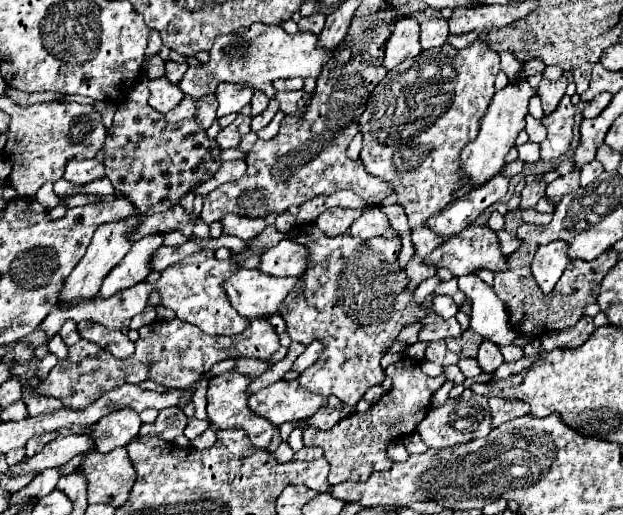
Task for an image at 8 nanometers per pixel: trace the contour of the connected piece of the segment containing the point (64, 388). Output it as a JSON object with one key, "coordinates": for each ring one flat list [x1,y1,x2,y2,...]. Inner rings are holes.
{"coordinates":[[178,318,166,322,166,320,154,320,152,324,146,324,140,328,140,338,136,340,136,352,128,358,114,358,110,352,106,352,102,346,80,340,78,344,70,346,68,358,54,366,48,374,46,382,38,386,38,396,52,396,62,400,66,408,86,408,94,400,98,400,102,394,110,392,118,384,140,384,144,380,154,380,162,386,170,388,188,388,192,386,204,372,210,370,212,364,224,360,224,358,258,358,266,360,280,348,278,334,266,320,250,320,250,328,242,332,242,338,238,336,206,336,200,328,194,328,192,324,186,324]]}

